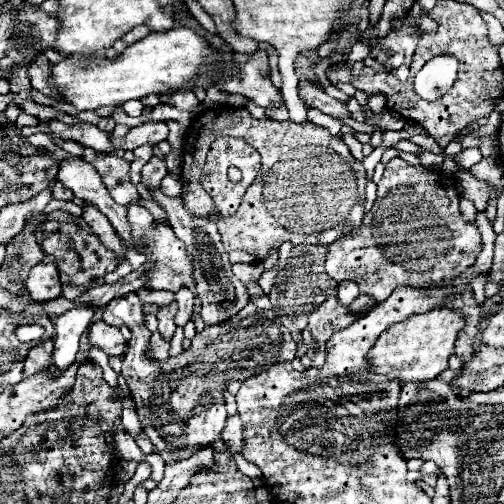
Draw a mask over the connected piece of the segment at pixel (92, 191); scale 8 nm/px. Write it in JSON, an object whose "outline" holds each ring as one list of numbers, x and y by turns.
{"outline":[[40,148,40,154,58,162,56,180,62,182,64,188,70,188,74,192,74,196,86,200,88,204,94,204,102,214,106,214,106,218,110,220,110,224,114,226,114,230,118,232,122,242,128,248,132,248,132,244,128,244,128,224,124,220,126,206,120,206,112,200,110,192,104,188,104,182,100,180,100,174,94,170,94,166,84,162,82,158,74,158,74,156,56,158,46,148]]}

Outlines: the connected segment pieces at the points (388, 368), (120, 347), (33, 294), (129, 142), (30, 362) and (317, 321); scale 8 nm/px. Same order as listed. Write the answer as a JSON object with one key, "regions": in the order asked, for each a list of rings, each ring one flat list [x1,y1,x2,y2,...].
{"regions":[[[446,306,424,314,414,314,398,324,392,324,392,328,380,336,380,340,368,352,368,366,374,372,386,374,388,378,398,378,402,384,438,378,440,372,448,368,448,358,454,354,454,342,464,324,466,318,458,310,450,310]],[[102,320,94,322,90,328,90,344,102,348,108,356,122,356,126,350,126,340,116,326,108,326]],[[36,264,26,280,26,290,34,302,48,302,60,296,60,280,56,264]],[[144,122,136,128,132,128,124,138,114,140,116,148,134,150,142,144,158,144,168,138,168,124,166,122]],[[48,338,42,344,34,346,28,352,26,366,24,366,24,376,32,376,34,372,48,368,52,364,52,348,54,348,54,340,52,338]],[[338,296,328,298,308,320,312,340,322,348,334,332,350,326,356,318,358,318,358,314,350,312,350,308,344,306,338,300]]]}

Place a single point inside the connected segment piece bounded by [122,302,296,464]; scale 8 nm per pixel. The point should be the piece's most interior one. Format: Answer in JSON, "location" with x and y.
{"location":[180,402]}

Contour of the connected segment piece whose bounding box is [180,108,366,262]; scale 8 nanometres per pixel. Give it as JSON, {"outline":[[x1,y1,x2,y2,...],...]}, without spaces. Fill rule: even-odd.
{"outline":[[218,108,206,110,198,116,191,124,187,138,181,182,182,188,192,190,182,192,180,198,184,202,184,208,190,210,194,216,208,218,218,224,226,252,244,250,256,256,258,262,264,262,270,256,270,250,278,250,282,242,288,242,292,238,292,234,306,236,320,232,320,244,330,246,338,238,346,236,346,226,352,226,352,232,360,228,364,218,366,170,362,162,352,156,344,140,332,136,326,128,312,122,294,124,268,118,254,120,250,118,246,108],[194,132,206,132,212,138,244,138,264,158,260,170,262,178,256,178,254,184,248,186,238,212,234,212,232,216,224,218,213,213,213,200,199,180,206,160,199,160,200,164,197,164,191,154,196,141,196,137,191,137]]}

